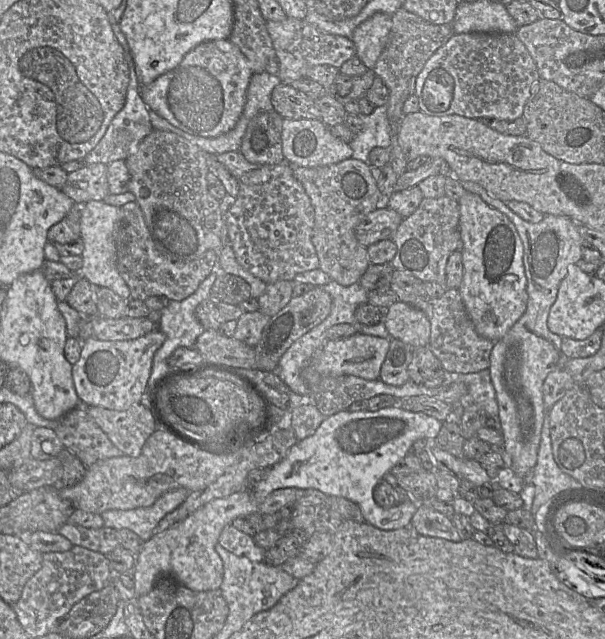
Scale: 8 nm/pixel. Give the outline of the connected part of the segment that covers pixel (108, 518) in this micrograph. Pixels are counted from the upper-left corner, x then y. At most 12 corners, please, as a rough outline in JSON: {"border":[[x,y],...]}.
{"border":[[185,488],[165,492],[147,507],[106,510],[103,524],[129,529],[144,542],[180,506]]}

